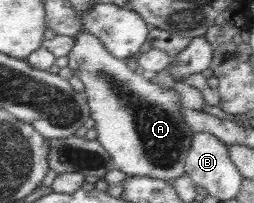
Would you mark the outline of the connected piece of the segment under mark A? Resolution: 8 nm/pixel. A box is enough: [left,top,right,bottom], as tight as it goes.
[67,31,193,181]

